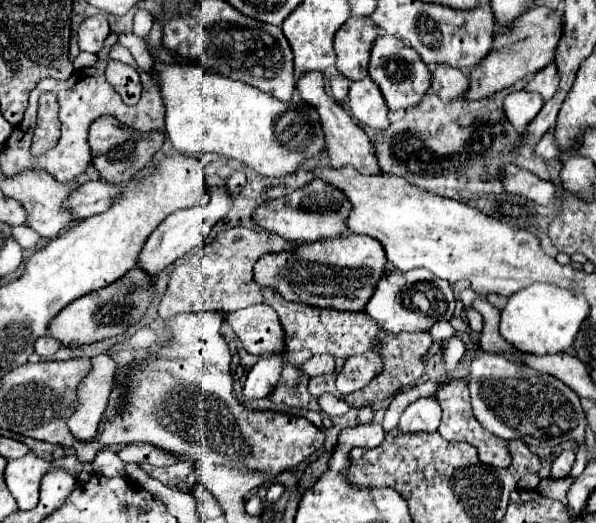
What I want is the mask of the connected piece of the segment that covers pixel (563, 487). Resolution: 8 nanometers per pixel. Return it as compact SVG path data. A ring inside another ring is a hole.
M545 477L545 479L541 479L541 483L539 483L537 491L539 491L541 495L549 497L549 499L557 499L557 501L561 501L563 505L567 505L565 493L567 493L567 489L569 489L569 485L571 485L571 483L573 483L571 479L555 481L555 479L551 479L551 477Z

